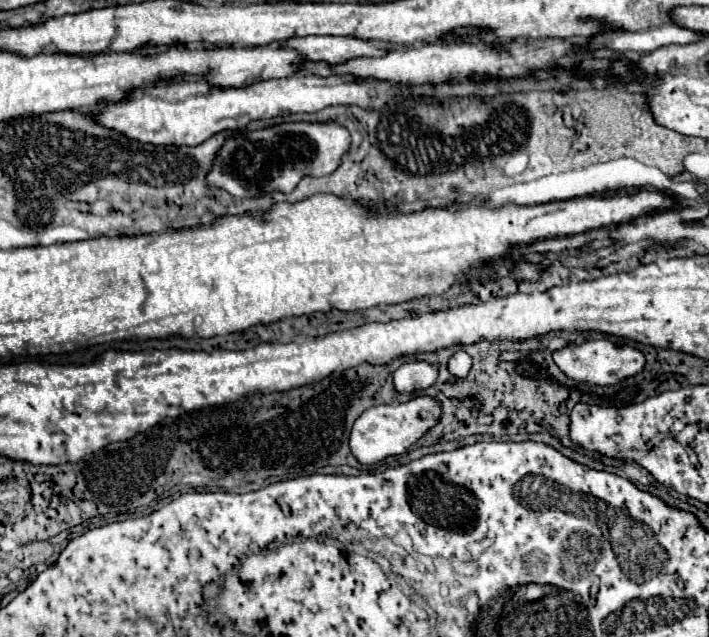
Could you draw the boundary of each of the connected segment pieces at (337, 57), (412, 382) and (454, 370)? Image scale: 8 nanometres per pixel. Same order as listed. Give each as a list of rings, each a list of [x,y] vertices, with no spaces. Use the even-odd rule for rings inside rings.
[[[318,36],[318,38],[290,38],[284,44],[294,48],[310,60],[326,60],[330,64],[340,64],[356,56],[382,56],[386,48],[378,42],[350,38],[350,36]]]
[[[420,360],[408,362],[394,372],[394,386],[400,394],[414,394],[430,388],[438,378],[438,366]]]
[[[458,350],[448,362],[448,372],[456,378],[466,378],[470,372],[470,366],[472,366],[472,358],[464,350]]]

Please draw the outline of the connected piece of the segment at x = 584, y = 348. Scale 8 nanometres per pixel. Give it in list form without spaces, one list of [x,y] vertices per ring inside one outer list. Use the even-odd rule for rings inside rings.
[[[592,340],[584,342],[574,348],[562,348],[554,352],[554,362],[556,366],[572,380],[576,382],[588,382],[588,384],[598,384],[598,386],[612,386],[618,384],[630,376],[636,376],[644,370],[644,354],[638,352],[632,346],[626,344],[614,344],[610,340]]]

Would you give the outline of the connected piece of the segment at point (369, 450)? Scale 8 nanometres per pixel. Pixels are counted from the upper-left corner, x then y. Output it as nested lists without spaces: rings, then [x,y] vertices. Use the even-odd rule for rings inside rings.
[[[416,396],[402,404],[390,406],[372,406],[370,410],[362,412],[360,418],[352,426],[350,434],[350,452],[360,464],[372,466],[388,456],[402,454],[410,448],[418,438],[422,438],[440,418],[440,402],[430,396]]]

